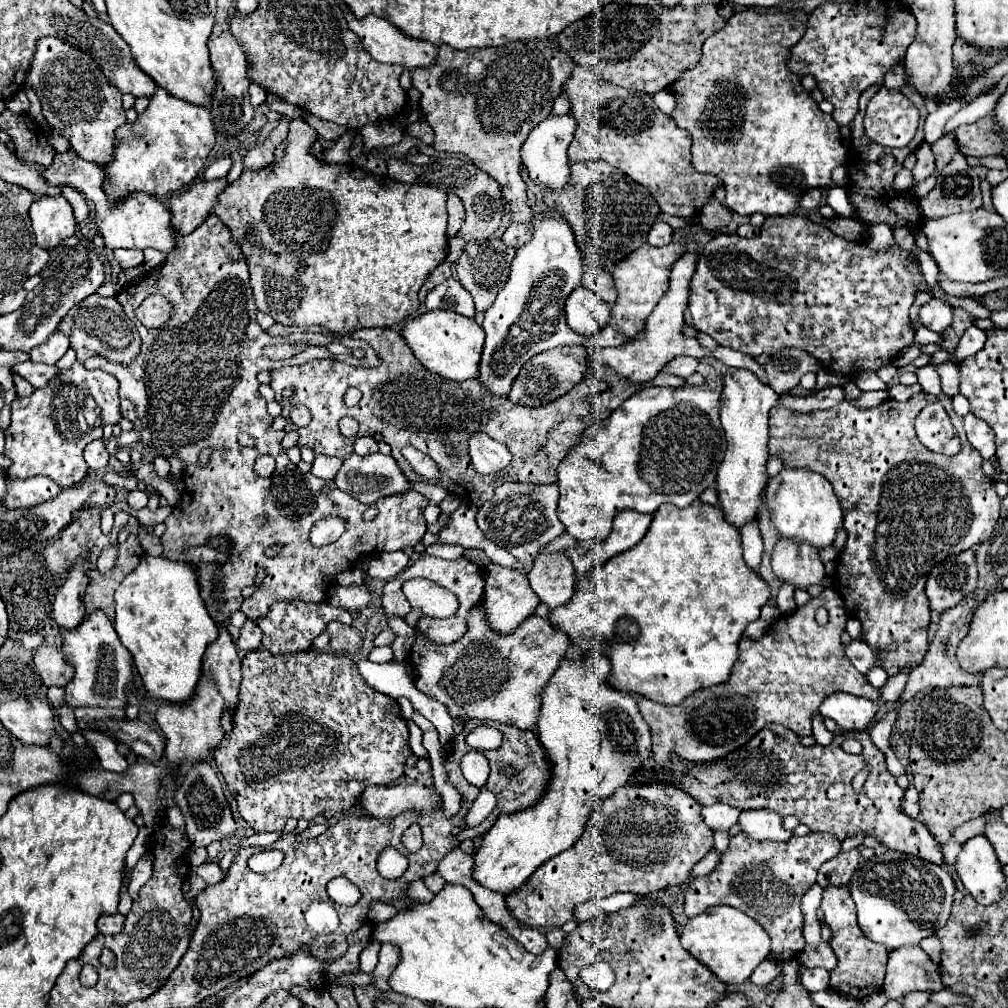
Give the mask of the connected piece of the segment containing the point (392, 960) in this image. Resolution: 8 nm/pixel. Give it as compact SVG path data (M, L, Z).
M382 944L380 948L380 962L376 970L372 972L374 976L374 986L380 990L388 990L388 978L394 972L394 968L400 962L400 948L396 944Z

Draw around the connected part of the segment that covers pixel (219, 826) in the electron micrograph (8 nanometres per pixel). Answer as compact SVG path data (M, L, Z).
M208 758L208 762L200 762L200 764L192 766L182 776L182 784L174 794L174 800L186 818L186 836L194 846L208 846L214 840L230 838L236 832L236 822L232 818L230 806L226 804L220 780L210 766L210 760L212 758Z

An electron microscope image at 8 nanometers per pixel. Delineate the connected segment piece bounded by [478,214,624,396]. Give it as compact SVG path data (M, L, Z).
M534 214L532 240L516 248L516 256L510 264L508 282L498 290L494 304L484 312L486 344L480 360L480 380L492 394L508 396L508 390L518 376L520 368L536 354L552 350L564 344L582 344L586 348L606 348L624 344L624 336L606 326L600 336L588 340L580 334L572 334L572 328L564 318L564 302L568 294L582 282L582 258L574 242L572 228L562 218L550 214Z

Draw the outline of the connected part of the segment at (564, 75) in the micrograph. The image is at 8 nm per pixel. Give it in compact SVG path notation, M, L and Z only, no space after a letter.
M550 40L510 42L500 48L484 50L448 50L440 46L440 62L428 70L412 70L412 84L420 90L420 106L426 114L426 122L432 126L436 140L434 148L442 152L462 152L480 170L492 176L500 184L502 198L510 204L510 222L528 222L532 208L526 198L526 184L520 174L520 146L544 118L550 116L554 100L562 94L564 82L574 70L572 58L560 48L554 48Z

